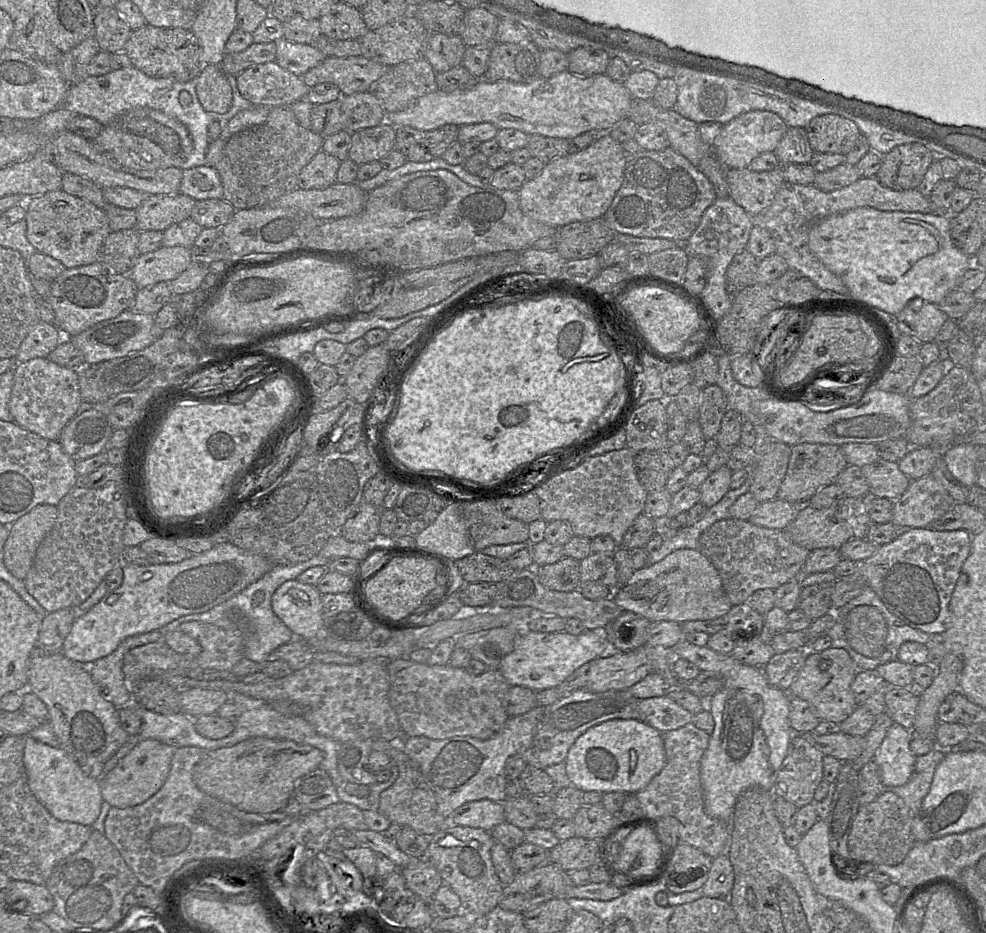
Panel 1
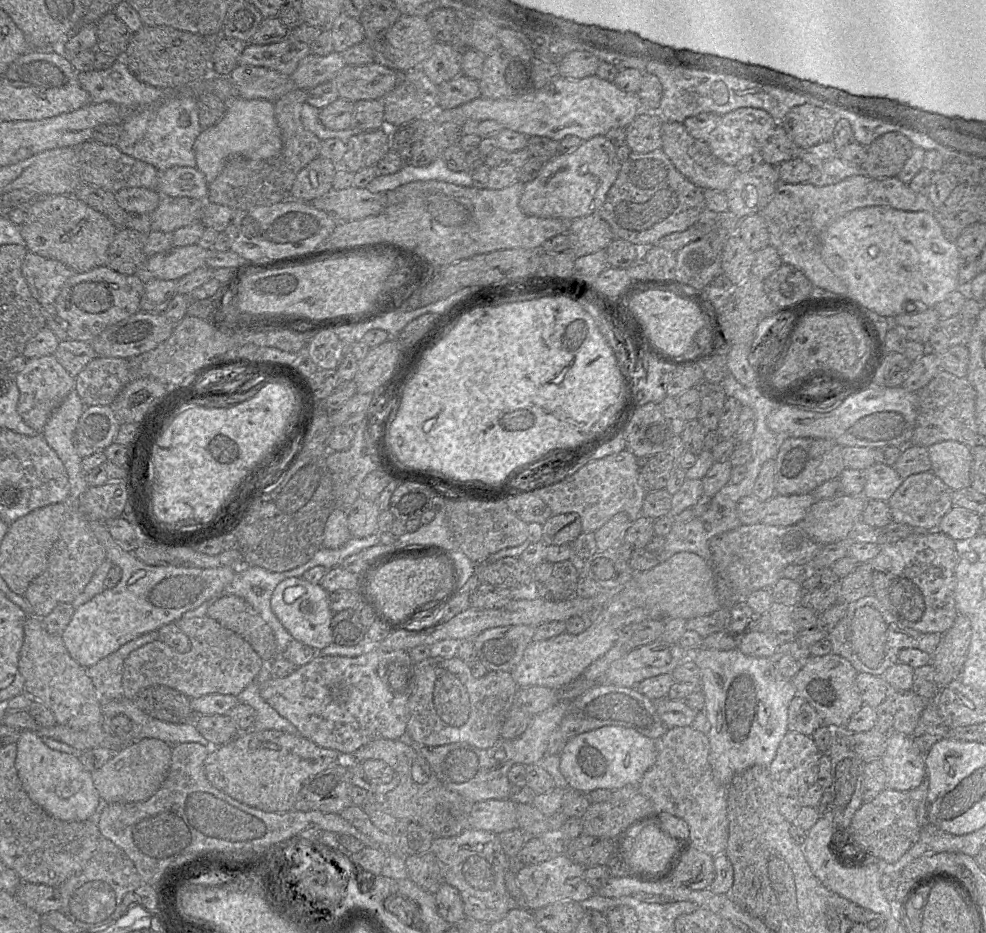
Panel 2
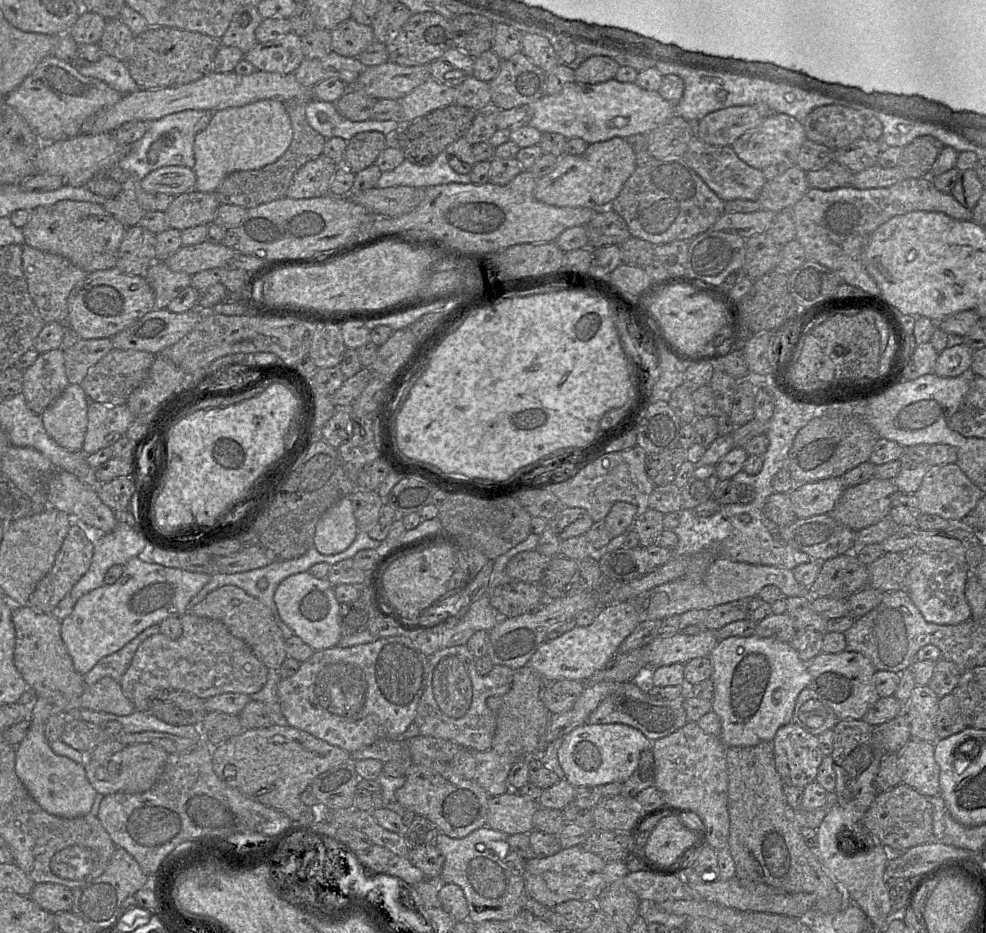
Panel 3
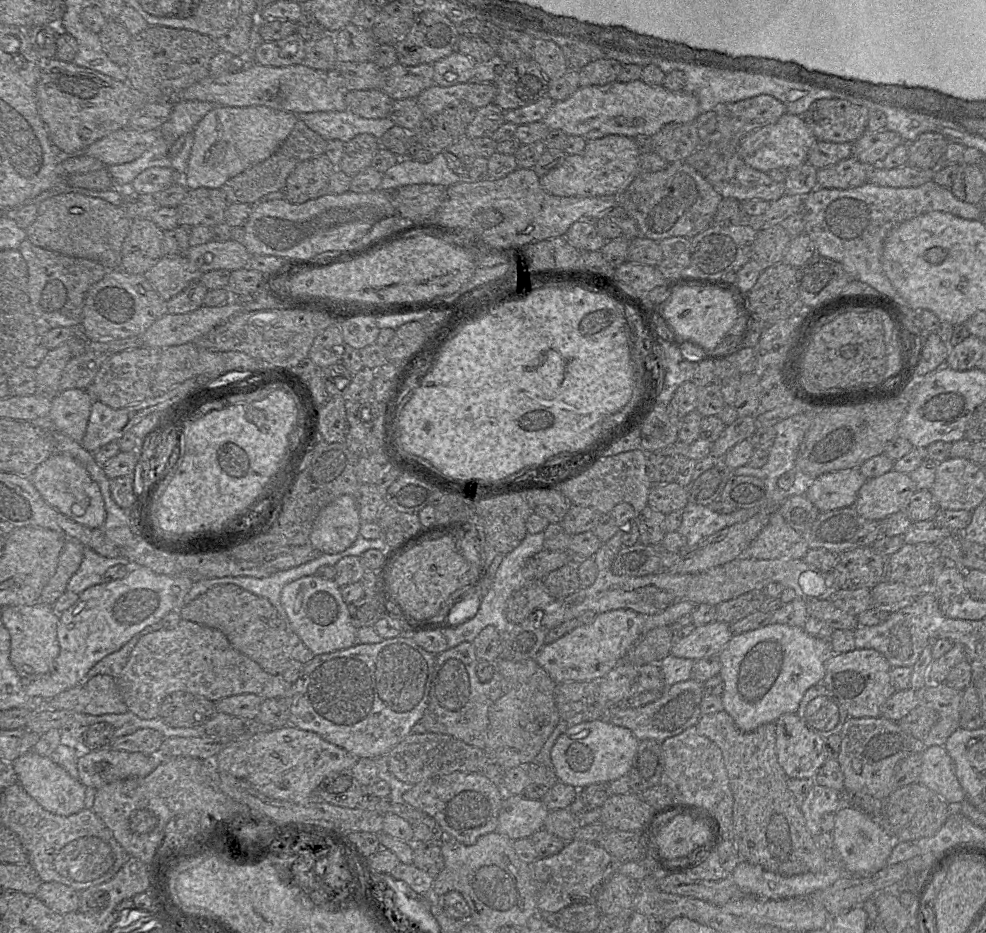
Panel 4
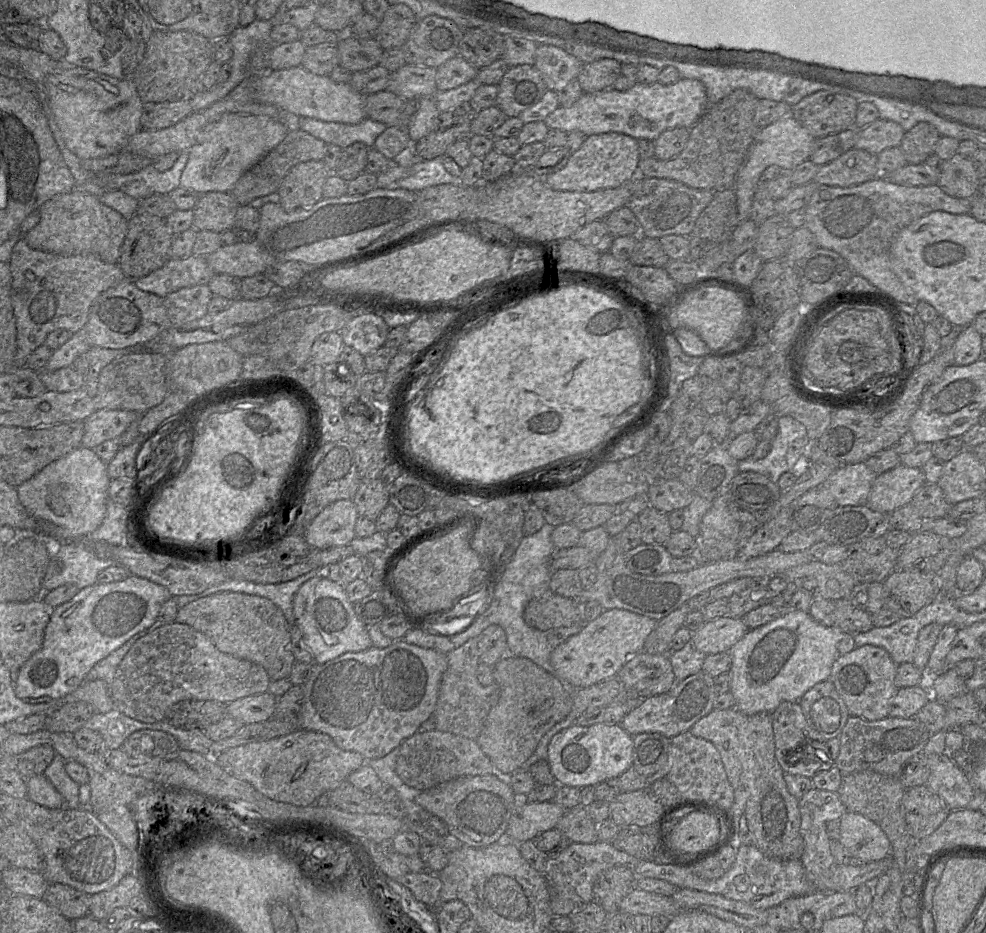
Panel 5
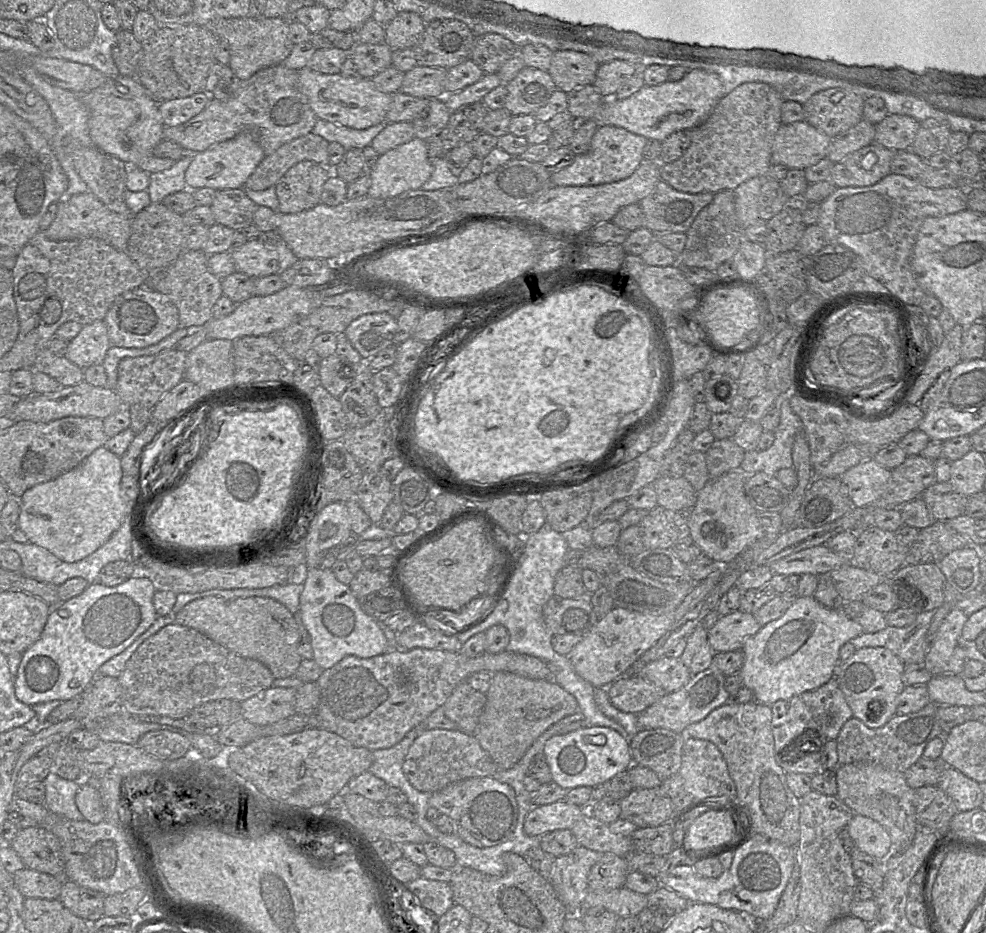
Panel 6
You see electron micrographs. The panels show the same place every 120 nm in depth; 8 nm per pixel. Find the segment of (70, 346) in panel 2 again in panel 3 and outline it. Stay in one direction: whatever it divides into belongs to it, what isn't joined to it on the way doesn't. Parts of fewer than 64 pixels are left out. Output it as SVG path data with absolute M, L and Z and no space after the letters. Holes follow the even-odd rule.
M110 338L79 339L72 347L63 349L69 384L80 384L88 369L113 349Z

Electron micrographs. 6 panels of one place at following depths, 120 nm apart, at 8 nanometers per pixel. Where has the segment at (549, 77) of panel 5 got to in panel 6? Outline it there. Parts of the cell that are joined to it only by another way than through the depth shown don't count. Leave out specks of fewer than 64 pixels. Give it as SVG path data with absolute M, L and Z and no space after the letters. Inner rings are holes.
M559 51L552 56L547 70L556 89L566 94L574 89L592 85L599 65L588 55L575 51Z

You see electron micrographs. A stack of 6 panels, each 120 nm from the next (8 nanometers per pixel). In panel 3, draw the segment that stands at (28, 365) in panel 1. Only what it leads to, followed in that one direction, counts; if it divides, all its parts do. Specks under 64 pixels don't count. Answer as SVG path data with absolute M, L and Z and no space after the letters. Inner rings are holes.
M62 348L39 354L36 361L23 371L22 393L26 405L38 415L42 415L68 385Z

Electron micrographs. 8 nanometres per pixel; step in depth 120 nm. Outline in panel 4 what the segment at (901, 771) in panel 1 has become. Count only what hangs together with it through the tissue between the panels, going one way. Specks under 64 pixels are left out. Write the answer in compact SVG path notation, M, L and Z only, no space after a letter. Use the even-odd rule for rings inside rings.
M933 745L923 749L921 755L919 783L937 793L948 804L961 804L966 795L945 747Z

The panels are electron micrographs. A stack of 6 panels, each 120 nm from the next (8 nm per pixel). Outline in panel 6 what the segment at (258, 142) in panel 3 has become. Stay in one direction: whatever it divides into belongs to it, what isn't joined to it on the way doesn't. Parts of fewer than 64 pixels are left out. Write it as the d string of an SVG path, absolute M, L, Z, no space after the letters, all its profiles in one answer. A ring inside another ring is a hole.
M241 133L228 141L218 143L204 152L193 154L185 172L188 190L211 188L215 191L243 188L247 179L265 158L265 153L249 133Z

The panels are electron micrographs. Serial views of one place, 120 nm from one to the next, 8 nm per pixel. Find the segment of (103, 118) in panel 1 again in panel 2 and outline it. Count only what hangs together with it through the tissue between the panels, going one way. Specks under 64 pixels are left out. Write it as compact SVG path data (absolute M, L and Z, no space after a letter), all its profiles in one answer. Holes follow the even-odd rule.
M118 59L110 68L105 70L78 73L78 79L81 87L88 93L92 104L110 102L133 110L121 124L121 136L117 147L123 154L152 165L159 173L172 167L196 167L193 145L203 131L199 124L197 98L191 95L168 96L169 91L140 82L130 72L124 59ZM183 113L187 113L189 119L189 125L184 128L179 126L179 119Z

